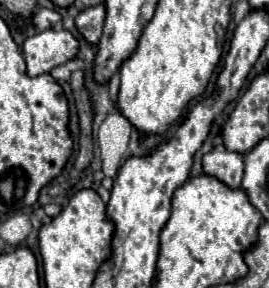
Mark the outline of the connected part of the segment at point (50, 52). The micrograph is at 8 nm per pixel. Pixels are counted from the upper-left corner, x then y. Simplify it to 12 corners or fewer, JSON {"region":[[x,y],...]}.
{"region":[[69,30],[29,36],[21,50],[27,74],[41,76],[75,58]]}

